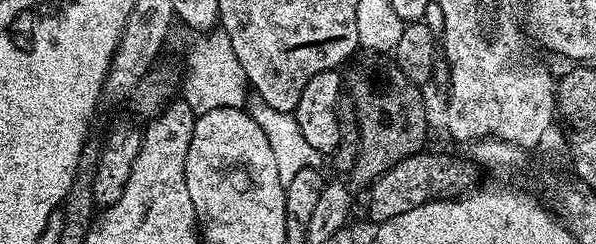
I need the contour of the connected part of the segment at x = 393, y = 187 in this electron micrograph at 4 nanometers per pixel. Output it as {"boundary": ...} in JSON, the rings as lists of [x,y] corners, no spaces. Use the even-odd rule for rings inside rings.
{"boundary":[[[423,150],[417,155],[409,155],[404,161],[392,165],[382,175],[378,176],[369,187],[357,196],[356,203],[362,206],[362,211],[371,219],[374,225],[386,223],[392,217],[400,217],[400,213],[408,213],[410,207],[419,207],[432,199],[461,197],[475,186],[478,179],[479,164],[473,158],[461,159],[458,155],[441,155],[438,151]]]}

